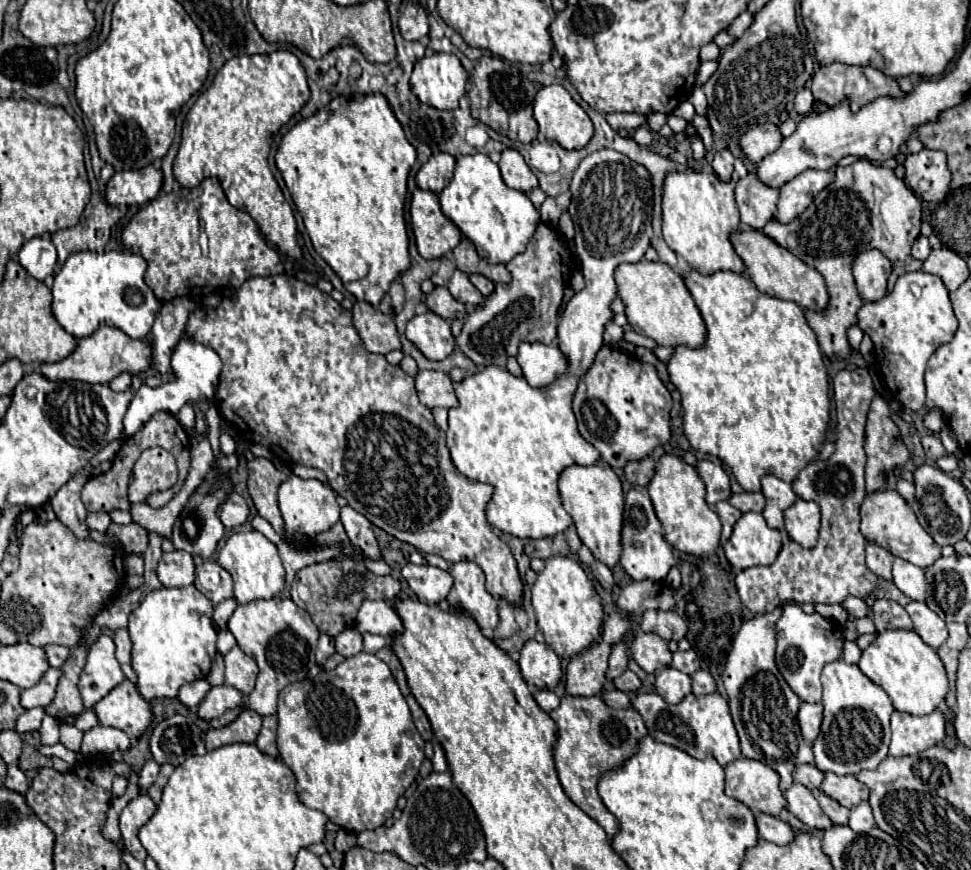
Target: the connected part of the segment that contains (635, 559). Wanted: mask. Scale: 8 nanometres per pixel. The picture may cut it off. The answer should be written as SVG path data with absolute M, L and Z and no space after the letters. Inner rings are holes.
M630 489L626 495L626 509L624 509L624 527L622 527L622 555L620 555L620 567L632 581L664 581L668 571L676 565L672 547L666 543L662 535L660 521L656 519L654 507L646 491L642 489Z

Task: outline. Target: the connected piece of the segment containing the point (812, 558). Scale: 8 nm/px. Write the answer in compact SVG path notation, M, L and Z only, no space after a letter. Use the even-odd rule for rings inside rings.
M858 367L856 371L838 371L832 379L834 401L836 401L836 451L828 459L828 467L818 467L818 463L810 463L804 467L794 479L792 487L798 497L812 499L822 509L822 525L818 543L812 549L804 549L802 545L790 540L782 545L776 561L764 567L744 569L736 577L736 589L740 593L742 603L754 613L764 615L778 607L782 601L798 601L798 603L842 603L844 597L868 597L876 593L878 597L888 597L898 601L900 605L908 605L912 599L898 591L894 583L884 583L870 575L864 563L864 547L866 541L858 529L860 515L858 507L866 497L864 489L864 467L866 467L866 451L864 451L864 425L866 413L872 397L876 395L868 369Z

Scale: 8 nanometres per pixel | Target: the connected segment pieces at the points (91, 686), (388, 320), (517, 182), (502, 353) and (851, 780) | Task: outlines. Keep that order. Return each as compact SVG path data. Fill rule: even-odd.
M100 635L90 647L86 665L78 681L84 709L94 709L94 705L122 681L124 673L114 657L114 641L112 637Z
M364 301L352 307L352 315L352 323L366 351L386 355L394 349L400 349L400 339L392 315L384 315Z
M506 149L502 153L502 159L500 159L498 167L500 167L504 183L510 189L516 189L516 191L522 191L522 193L530 193L532 189L538 187L536 175L532 173L532 169L526 165L524 157L516 149Z
M540 223L524 253L516 255L506 269L512 275L510 285L496 285L492 295L484 299L484 307L474 309L460 337L456 339L460 351L472 359L476 365L498 365L506 367L508 357L516 357L520 337L528 343L552 345L556 339L558 309L564 295L564 283L568 283L572 273L572 255L556 229Z
M826 773L818 791L826 793L828 797L832 797L834 801L838 801L840 805L844 805L848 809L854 807L856 803L868 799L868 787L864 787L854 775L838 777L838 775Z

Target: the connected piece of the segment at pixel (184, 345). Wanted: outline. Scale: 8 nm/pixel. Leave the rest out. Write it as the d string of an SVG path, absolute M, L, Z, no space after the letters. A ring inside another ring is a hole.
M192 337L180 339L172 353L172 371L174 379L168 383L162 383L160 387L151 388L143 384L134 394L132 403L124 415L124 435L132 437L156 411L170 411L178 413L182 405L198 401L198 399L214 399L216 387L218 387L218 375L220 375L220 357L212 347L196 343Z

